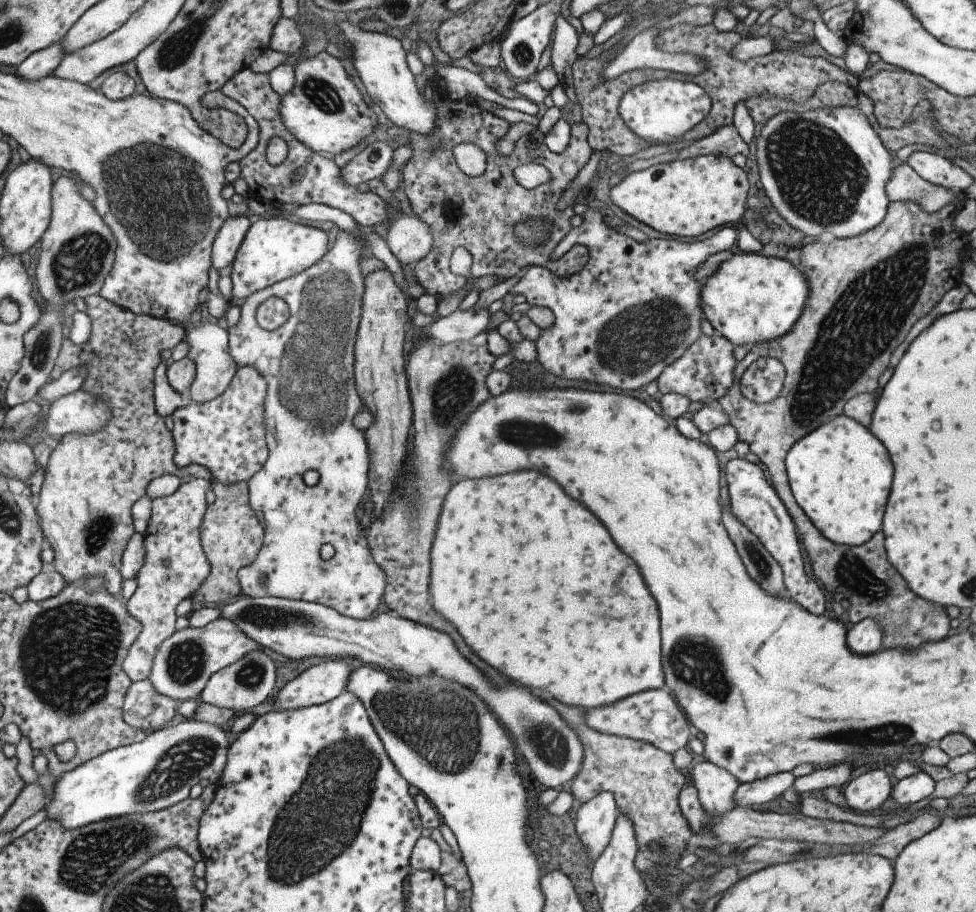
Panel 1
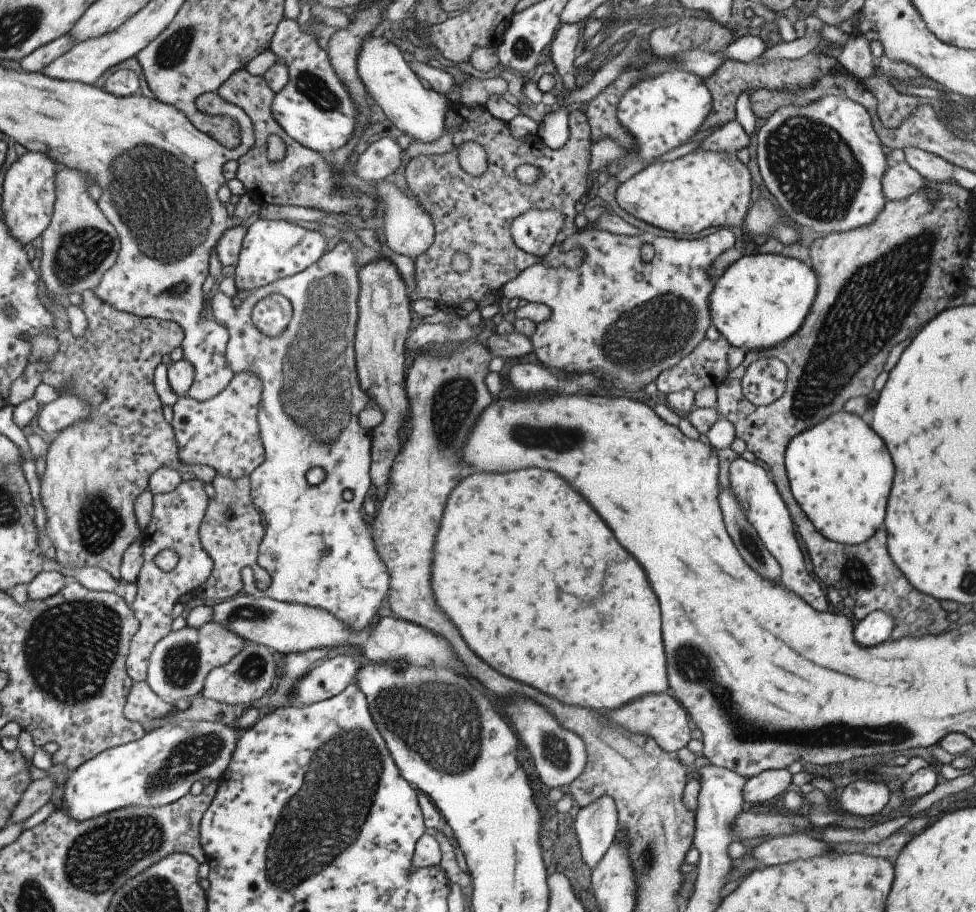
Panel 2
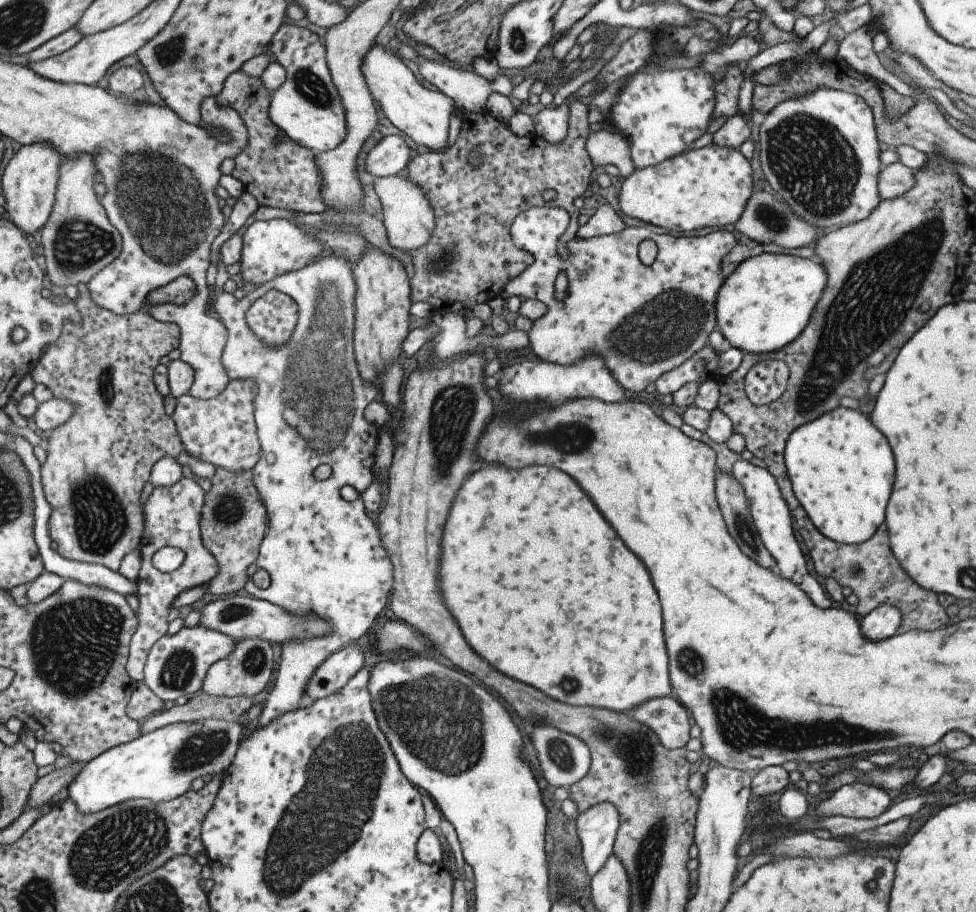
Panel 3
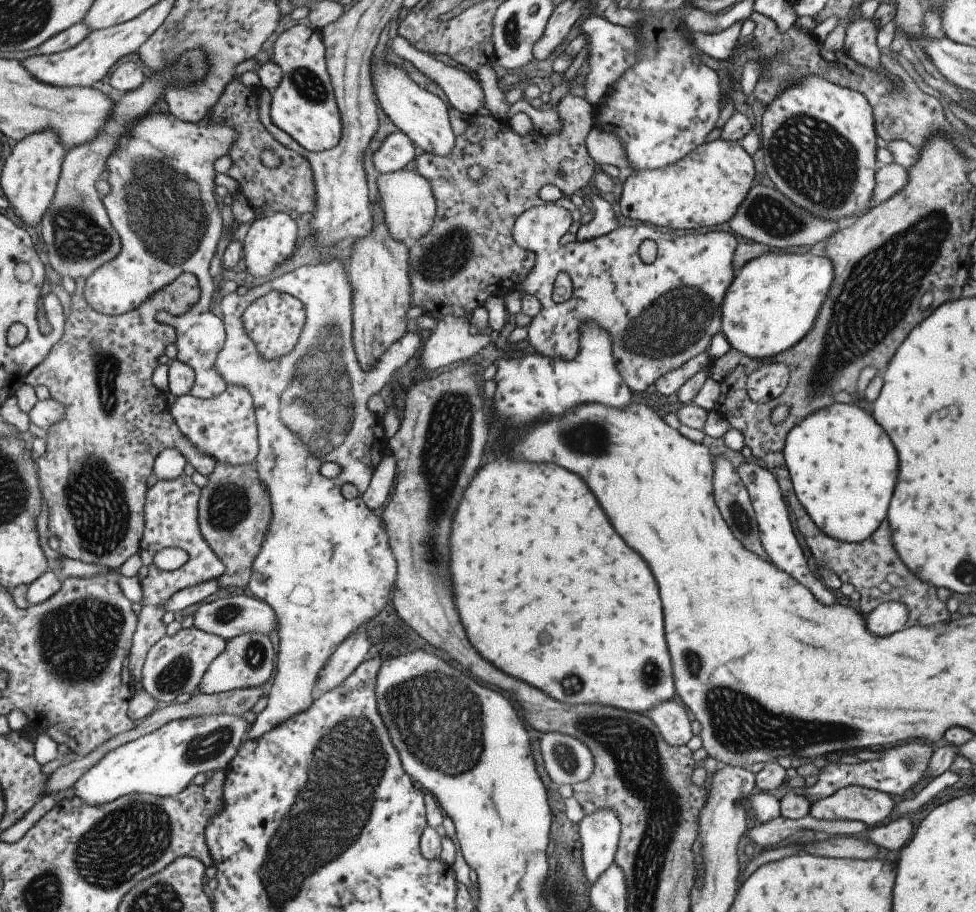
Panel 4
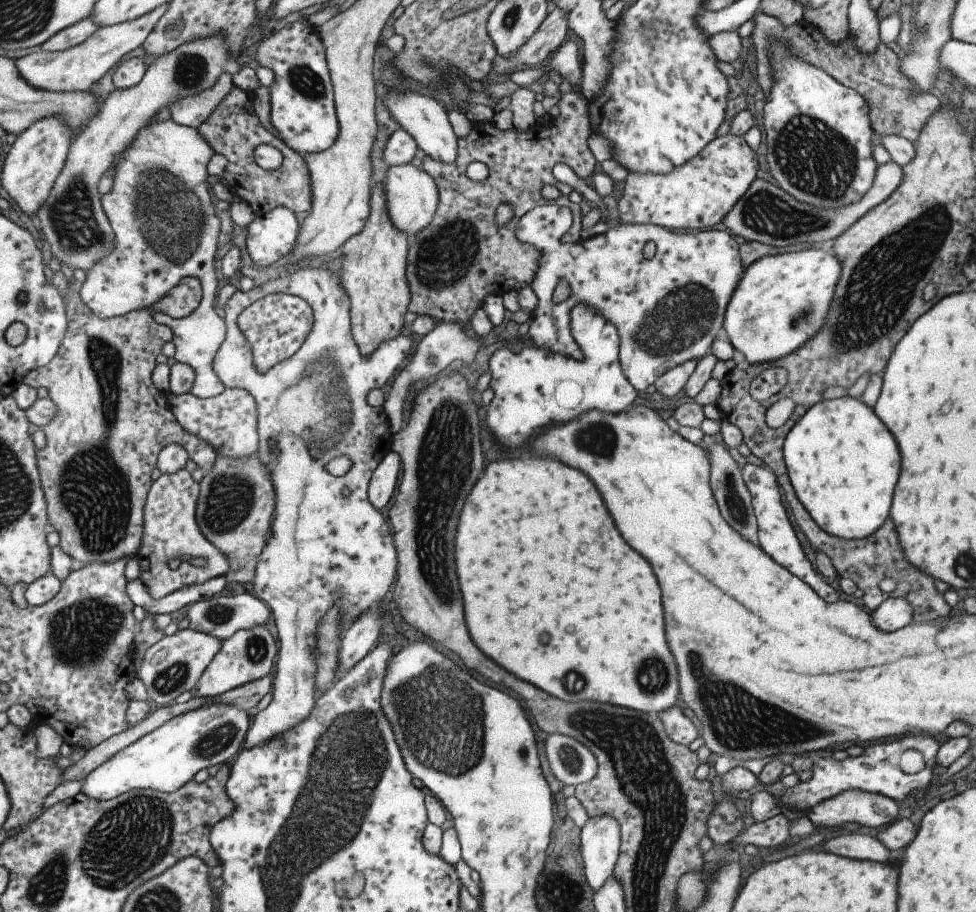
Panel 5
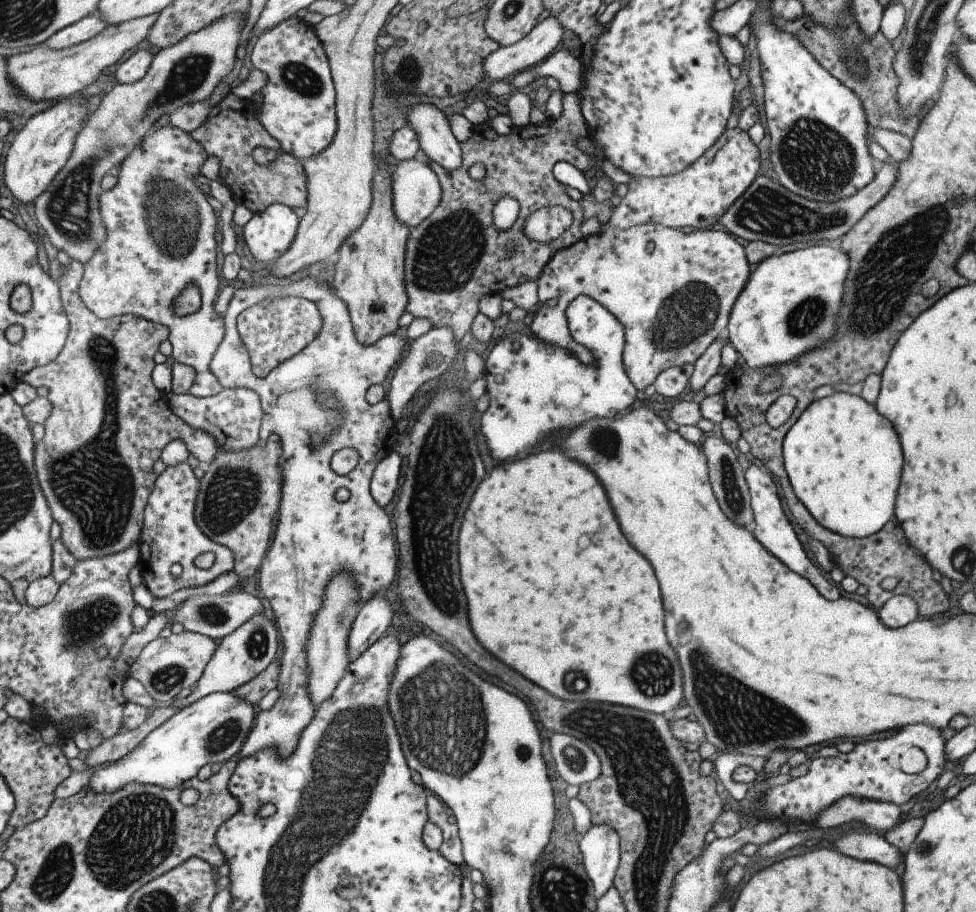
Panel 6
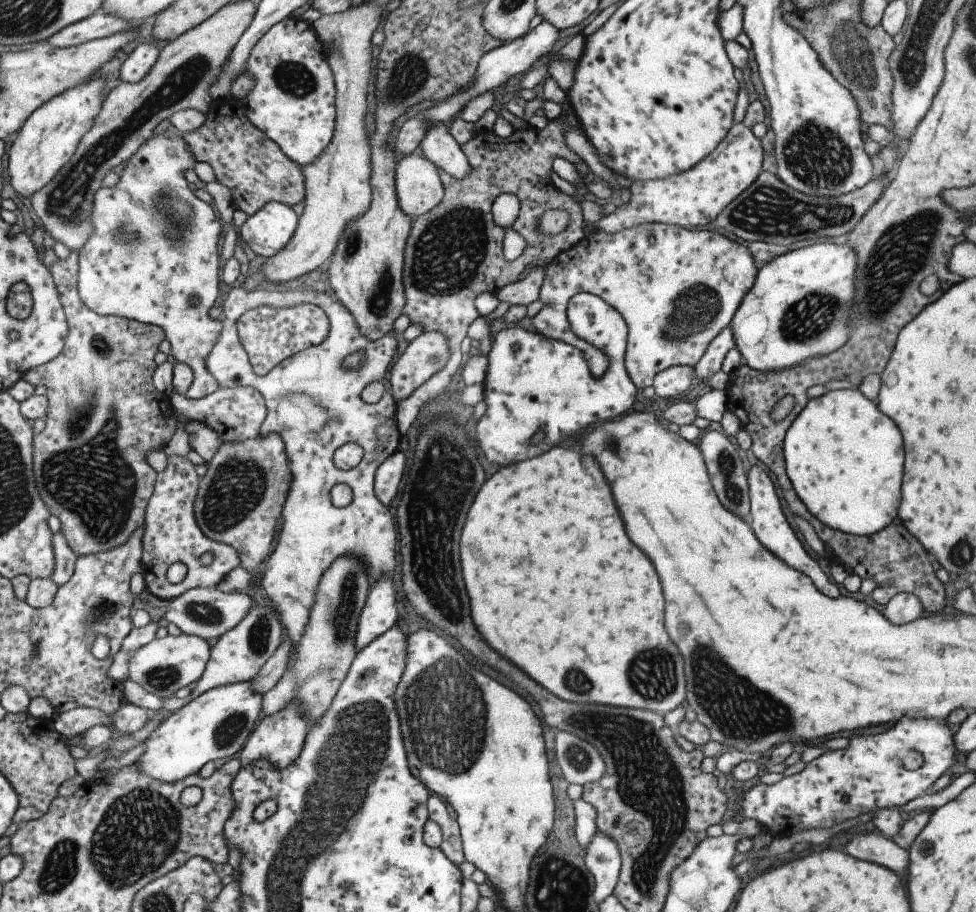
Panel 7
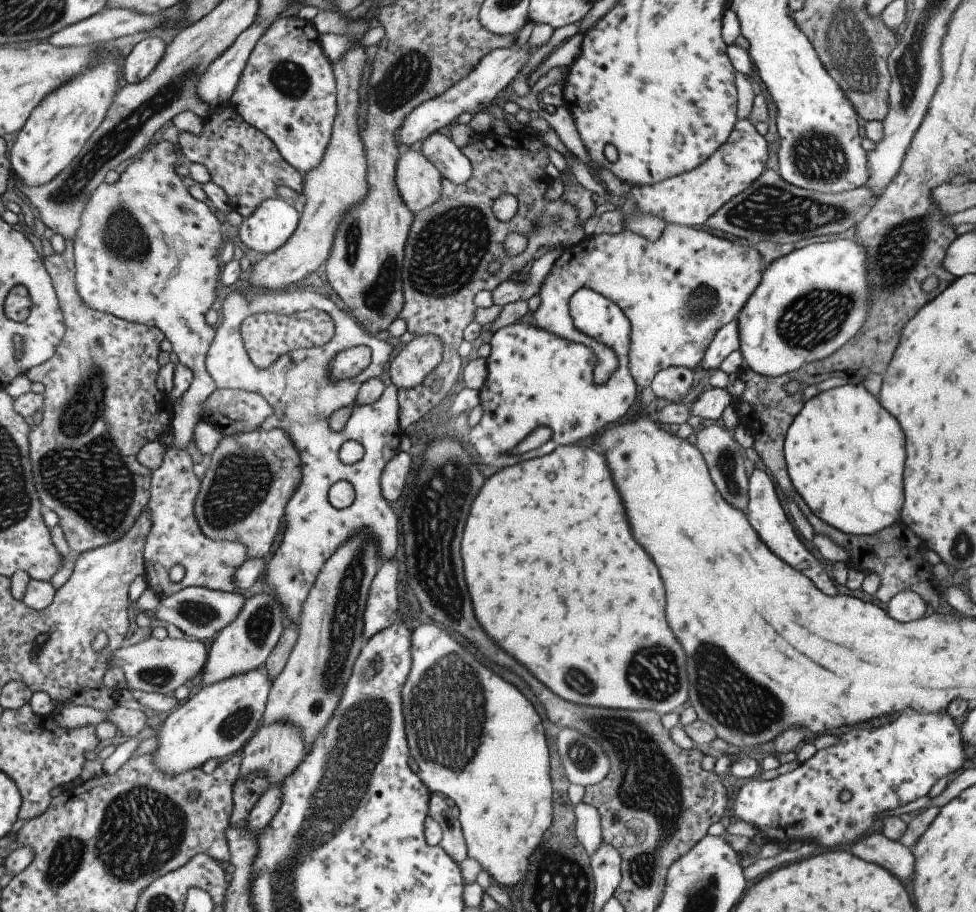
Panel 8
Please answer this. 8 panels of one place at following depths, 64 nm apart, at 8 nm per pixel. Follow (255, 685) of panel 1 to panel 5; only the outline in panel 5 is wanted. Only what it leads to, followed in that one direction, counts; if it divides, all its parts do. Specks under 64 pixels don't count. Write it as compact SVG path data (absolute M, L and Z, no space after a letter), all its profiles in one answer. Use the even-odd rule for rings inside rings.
M255 626L251 630L238 630L229 638L221 641L219 652L213 656L203 674L199 676L192 694L199 698L210 698L223 694L238 686L259 680L270 674L274 667L277 646L265 626Z

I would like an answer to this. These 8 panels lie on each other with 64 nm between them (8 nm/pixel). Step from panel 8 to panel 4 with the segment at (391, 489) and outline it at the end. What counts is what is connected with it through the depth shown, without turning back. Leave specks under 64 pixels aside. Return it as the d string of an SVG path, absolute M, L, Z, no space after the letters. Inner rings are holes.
M389 454L377 463L365 492L361 494L361 500L369 510L379 510L385 506L387 496L393 488L393 480L395 480L395 460L393 455Z

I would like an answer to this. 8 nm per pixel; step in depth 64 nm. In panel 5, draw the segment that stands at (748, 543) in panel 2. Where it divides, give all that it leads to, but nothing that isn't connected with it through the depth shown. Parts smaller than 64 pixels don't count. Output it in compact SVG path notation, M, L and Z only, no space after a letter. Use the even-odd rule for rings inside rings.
M721 444L709 446L707 458L709 460L709 482L713 492L713 498L715 498L715 502L719 506L719 510L721 510L723 520L729 522L729 526L735 532L747 536L749 540L753 540L753 542L757 542L758 544L756 520L750 502L750 494L741 478L740 469L737 468L735 460L733 460L727 449L723 448Z

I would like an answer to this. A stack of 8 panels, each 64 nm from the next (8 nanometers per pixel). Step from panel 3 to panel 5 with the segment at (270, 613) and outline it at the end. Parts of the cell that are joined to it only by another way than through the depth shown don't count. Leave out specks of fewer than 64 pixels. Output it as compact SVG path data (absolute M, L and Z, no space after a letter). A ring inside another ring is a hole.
M231 594L231 596L213 596L213 598L199 600L191 604L185 612L185 618L189 622L188 628L209 634L219 641L224 641L238 630L251 630L255 626L265 626L269 609L266 604L251 594Z

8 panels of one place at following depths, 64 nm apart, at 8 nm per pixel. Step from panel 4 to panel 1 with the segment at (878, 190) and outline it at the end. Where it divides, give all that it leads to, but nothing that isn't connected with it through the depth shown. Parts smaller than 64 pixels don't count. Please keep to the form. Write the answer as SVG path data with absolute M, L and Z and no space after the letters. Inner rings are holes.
M907 163L894 166L885 184L889 201L915 202L923 212L933 214L958 198L955 192L935 185L931 179L920 177Z

